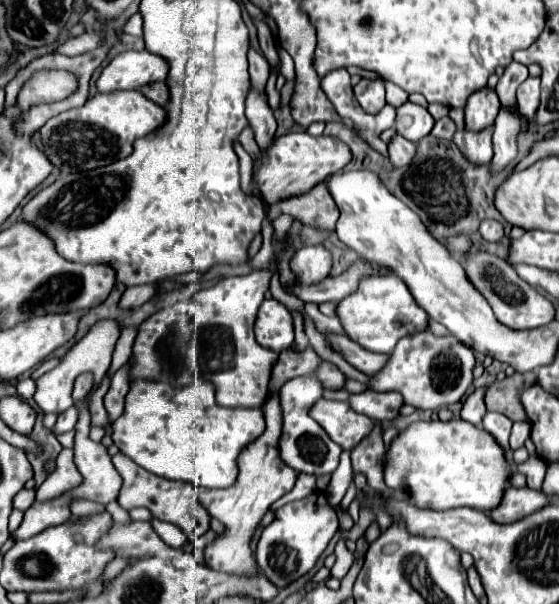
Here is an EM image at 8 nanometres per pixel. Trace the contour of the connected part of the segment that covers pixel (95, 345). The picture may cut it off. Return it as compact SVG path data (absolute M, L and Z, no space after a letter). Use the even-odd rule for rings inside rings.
M103 320L97 322L85 338L81 338L61 360L61 364L57 368L53 368L51 372L43 374L37 380L37 392L35 392L35 402L39 404L39 408L45 414L61 414L67 408L73 406L73 398L71 398L71 390L73 390L73 382L79 374L83 372L101 372L101 376L107 372L109 364L111 364L111 354L115 348L115 342L119 338L119 326L113 320Z

